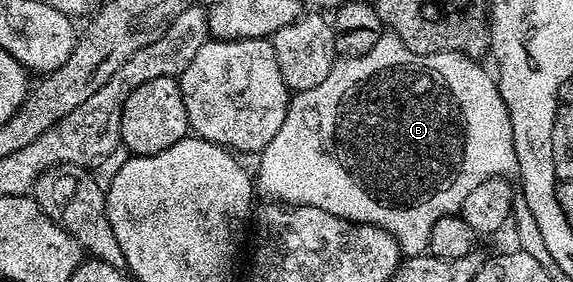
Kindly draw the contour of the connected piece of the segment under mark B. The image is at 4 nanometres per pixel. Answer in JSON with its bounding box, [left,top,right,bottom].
[256,34,518,258]

